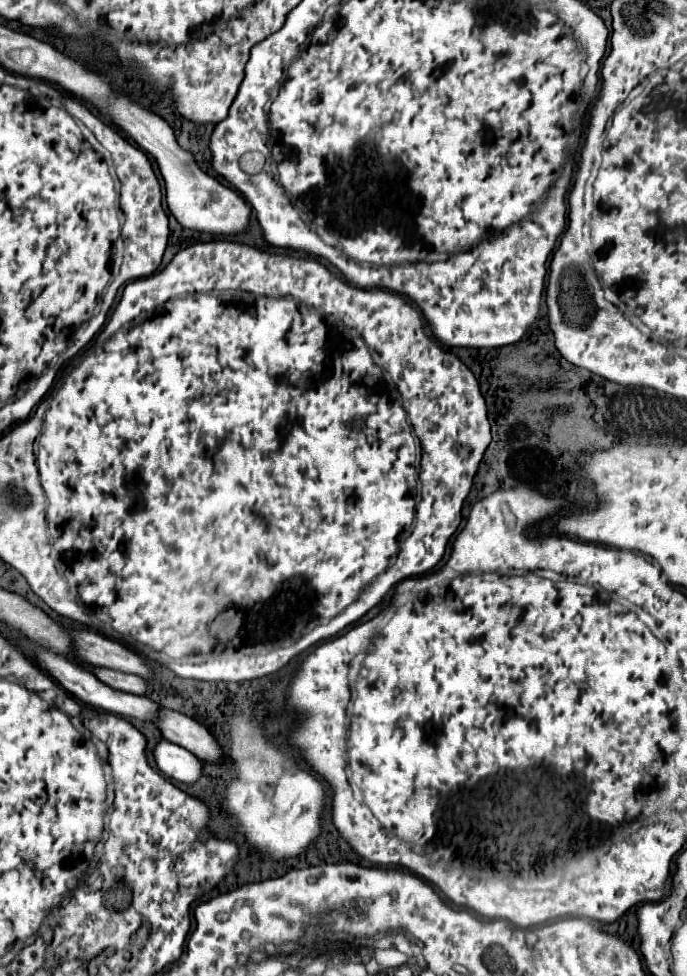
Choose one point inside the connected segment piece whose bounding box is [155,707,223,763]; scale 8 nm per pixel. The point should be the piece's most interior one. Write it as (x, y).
(174, 726)

